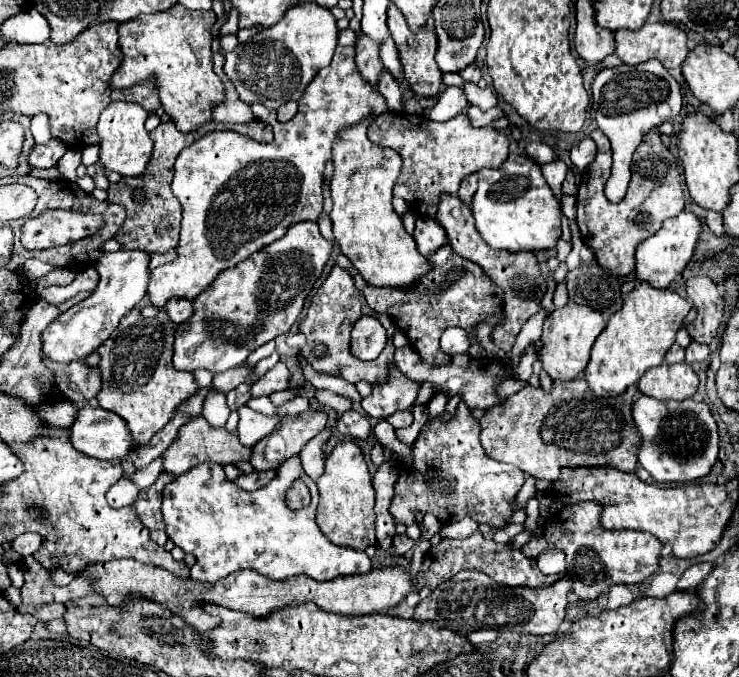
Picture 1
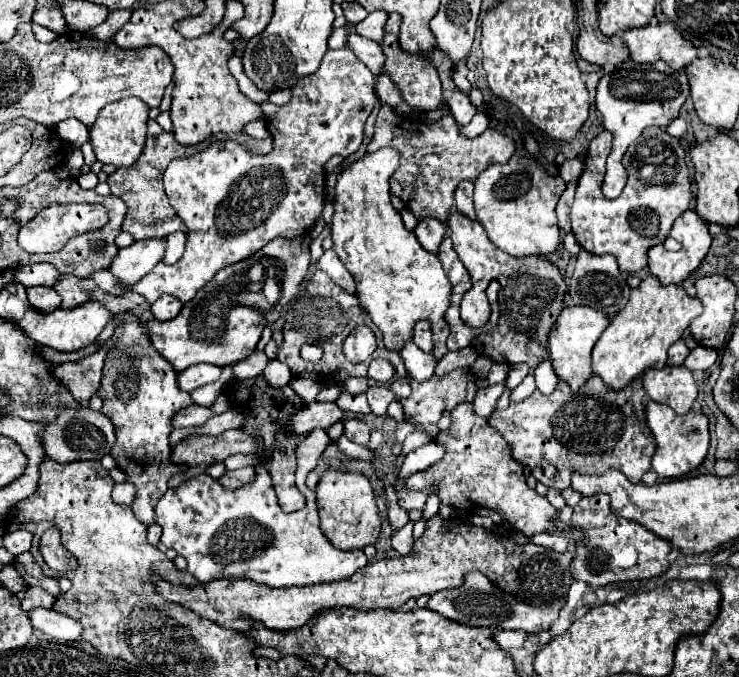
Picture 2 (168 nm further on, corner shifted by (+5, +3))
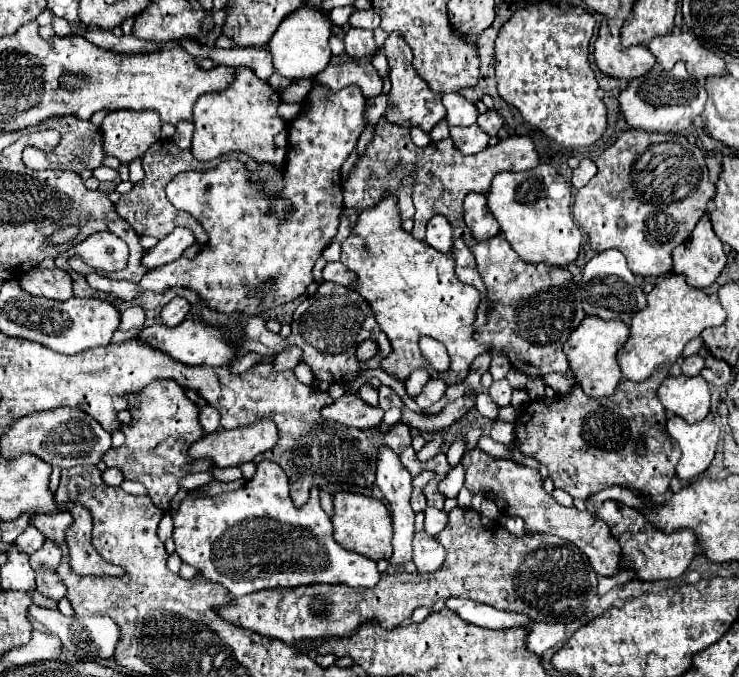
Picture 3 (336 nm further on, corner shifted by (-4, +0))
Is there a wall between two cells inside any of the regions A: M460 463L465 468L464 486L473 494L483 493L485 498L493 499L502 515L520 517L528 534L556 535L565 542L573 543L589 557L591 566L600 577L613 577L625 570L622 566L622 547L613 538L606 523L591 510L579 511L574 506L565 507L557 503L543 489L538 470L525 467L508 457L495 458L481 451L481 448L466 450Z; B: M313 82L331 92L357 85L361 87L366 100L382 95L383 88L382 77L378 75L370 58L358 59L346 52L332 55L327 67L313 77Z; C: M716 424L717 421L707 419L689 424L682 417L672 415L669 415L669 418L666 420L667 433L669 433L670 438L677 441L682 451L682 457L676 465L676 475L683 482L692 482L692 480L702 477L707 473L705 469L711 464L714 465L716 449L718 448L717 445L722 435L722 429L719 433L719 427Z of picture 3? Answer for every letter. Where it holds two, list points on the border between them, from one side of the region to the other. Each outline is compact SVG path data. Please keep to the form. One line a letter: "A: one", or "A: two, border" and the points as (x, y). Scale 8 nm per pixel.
A: one
B: one
C: one

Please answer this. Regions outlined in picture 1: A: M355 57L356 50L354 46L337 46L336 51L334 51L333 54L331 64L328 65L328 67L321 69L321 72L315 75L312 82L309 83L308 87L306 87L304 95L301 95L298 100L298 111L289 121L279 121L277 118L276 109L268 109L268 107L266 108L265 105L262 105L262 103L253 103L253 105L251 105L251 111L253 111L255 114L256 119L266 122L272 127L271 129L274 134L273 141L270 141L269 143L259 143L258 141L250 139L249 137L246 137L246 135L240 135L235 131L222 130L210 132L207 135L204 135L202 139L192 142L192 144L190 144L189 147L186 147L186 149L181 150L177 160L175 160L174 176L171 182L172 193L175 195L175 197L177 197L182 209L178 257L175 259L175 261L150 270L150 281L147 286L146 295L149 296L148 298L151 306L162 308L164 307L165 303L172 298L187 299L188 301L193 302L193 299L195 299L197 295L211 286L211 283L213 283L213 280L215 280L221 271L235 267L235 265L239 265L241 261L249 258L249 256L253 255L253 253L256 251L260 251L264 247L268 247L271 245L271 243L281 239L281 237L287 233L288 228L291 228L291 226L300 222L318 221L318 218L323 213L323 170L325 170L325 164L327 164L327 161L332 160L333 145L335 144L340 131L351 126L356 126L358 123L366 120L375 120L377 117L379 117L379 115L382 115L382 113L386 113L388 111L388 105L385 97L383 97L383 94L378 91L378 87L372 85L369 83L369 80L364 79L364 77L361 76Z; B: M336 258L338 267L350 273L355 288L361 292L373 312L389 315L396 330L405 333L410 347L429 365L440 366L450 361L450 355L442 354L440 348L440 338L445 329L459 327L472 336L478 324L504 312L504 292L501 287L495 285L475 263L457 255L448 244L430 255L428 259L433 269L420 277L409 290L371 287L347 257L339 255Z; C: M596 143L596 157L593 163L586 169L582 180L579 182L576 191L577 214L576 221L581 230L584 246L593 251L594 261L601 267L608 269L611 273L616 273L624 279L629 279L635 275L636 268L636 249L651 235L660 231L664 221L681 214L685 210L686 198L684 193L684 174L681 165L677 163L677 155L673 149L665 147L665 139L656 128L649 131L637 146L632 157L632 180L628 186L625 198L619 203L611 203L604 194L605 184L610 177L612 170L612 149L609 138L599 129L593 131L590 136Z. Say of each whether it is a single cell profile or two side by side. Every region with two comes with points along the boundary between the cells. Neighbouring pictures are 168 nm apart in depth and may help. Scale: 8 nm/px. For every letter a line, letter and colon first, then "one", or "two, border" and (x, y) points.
A: one
B: one
C: one

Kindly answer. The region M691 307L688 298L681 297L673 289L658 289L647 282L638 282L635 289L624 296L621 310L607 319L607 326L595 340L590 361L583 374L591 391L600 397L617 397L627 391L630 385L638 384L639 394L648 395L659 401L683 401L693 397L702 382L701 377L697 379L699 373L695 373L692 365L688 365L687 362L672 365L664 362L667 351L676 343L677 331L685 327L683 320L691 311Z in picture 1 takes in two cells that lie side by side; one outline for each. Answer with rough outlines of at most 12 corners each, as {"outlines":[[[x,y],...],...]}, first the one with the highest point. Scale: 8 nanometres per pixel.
{"outlines":[[[638,282],[583,374],[617,397],[660,366],[691,311]],[[687,362],[648,369],[639,394],[683,401],[702,379]]]}

